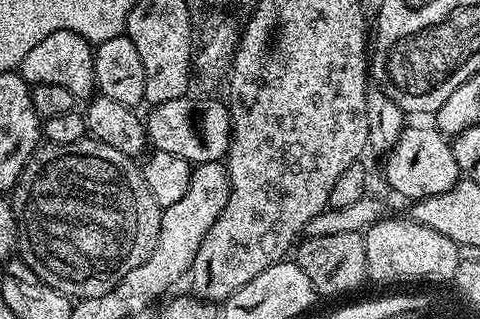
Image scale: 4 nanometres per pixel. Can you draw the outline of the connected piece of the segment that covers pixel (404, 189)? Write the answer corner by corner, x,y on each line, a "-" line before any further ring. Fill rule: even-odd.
406,125
405,131
399,136
399,140
388,151
385,162
385,178
389,186
397,194
402,194
408,200
426,198
427,196
439,196
441,192
447,192
462,177
459,164
455,160
452,141
437,129
436,125
413,126

